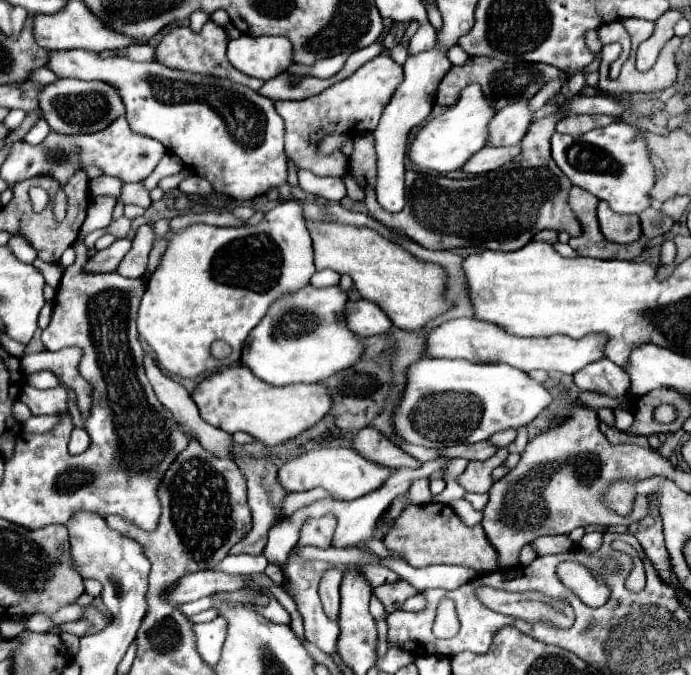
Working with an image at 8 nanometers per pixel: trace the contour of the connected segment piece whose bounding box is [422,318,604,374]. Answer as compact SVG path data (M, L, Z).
M458 318L444 322L430 330L424 346L424 358L464 358L474 364L510 364L520 368L522 372L530 370L546 370L546 372L562 372L574 374L590 362L604 358L602 354L604 336L590 334L580 340L572 340L568 336L548 336L548 338L518 338L500 332L494 324L478 322L472 318Z

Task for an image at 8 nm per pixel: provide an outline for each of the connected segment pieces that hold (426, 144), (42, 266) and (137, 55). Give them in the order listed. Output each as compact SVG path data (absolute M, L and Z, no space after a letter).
M470 84L462 90L458 104L446 108L440 116L426 122L410 142L408 158L418 166L418 170L432 170L432 172L452 172L458 170L474 152L478 152L488 136L488 120L496 112L490 108L488 100L480 92L478 84Z
M36 258L32 264L34 264L34 266L36 266L36 270L44 276L46 284L48 284L48 286L52 286L54 290L58 290L60 280L62 280L62 272L64 272L64 270L62 270L60 266L56 266L56 264L46 264L46 262L42 262L40 258Z
M149 44L130 45L125 49L123 54L125 57L135 61L155 61L155 48Z

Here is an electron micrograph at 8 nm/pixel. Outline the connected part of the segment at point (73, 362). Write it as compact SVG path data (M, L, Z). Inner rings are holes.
M62 348L58 352L38 352L38 354L26 354L20 364L22 372L31 374L40 370L52 370L56 372L62 382L76 394L78 410L82 418L86 420L90 416L92 404L86 404L90 400L90 384L80 376L78 364L82 360L80 348Z

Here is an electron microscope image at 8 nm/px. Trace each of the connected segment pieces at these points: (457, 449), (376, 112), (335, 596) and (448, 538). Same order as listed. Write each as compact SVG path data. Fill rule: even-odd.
M476 442L476 444L456 444L446 450L440 450L440 456L448 458L466 458L466 460L486 460L496 452L490 442Z
M376 56L362 68L358 68L350 78L326 88L324 92L306 100L276 100L276 112L284 118L286 126L286 154L296 168L310 170L316 176L344 176L348 172L348 158L334 150L332 154L320 152L320 142L328 134L348 134L356 136L362 132L376 130L376 124L388 106L392 94L404 80L402 66L398 66L390 56Z
M328 570L324 574L322 582L320 582L320 600L322 600L324 612L330 620L338 618L338 606L340 606L338 588L340 588L340 582L342 582L342 572L338 572L338 570Z
M444 504L404 508L400 514L400 524L396 524L396 532L390 532L384 538L384 544L394 552L406 556L406 562L416 568L453 564L472 568L480 574L498 570L498 552L490 544L482 526L480 524L476 524L474 528L464 526L462 520L452 512L452 508Z

